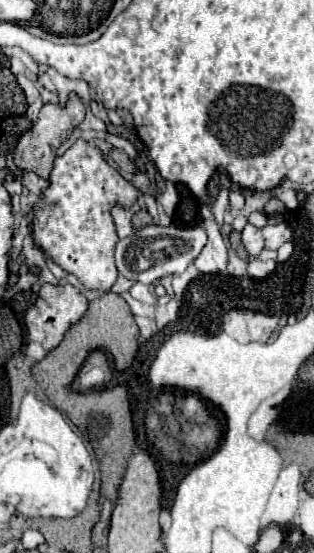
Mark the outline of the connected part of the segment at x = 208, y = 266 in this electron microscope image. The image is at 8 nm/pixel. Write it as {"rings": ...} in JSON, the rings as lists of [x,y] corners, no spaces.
{"rings":[[[200,201],[200,215],[204,217],[206,233],[208,233],[208,243],[202,249],[202,253],[196,257],[194,265],[200,273],[206,275],[224,275],[226,273],[226,263],[228,263],[228,253],[224,239],[218,231],[218,225],[214,223],[214,217],[207,207],[205,201]]]}

